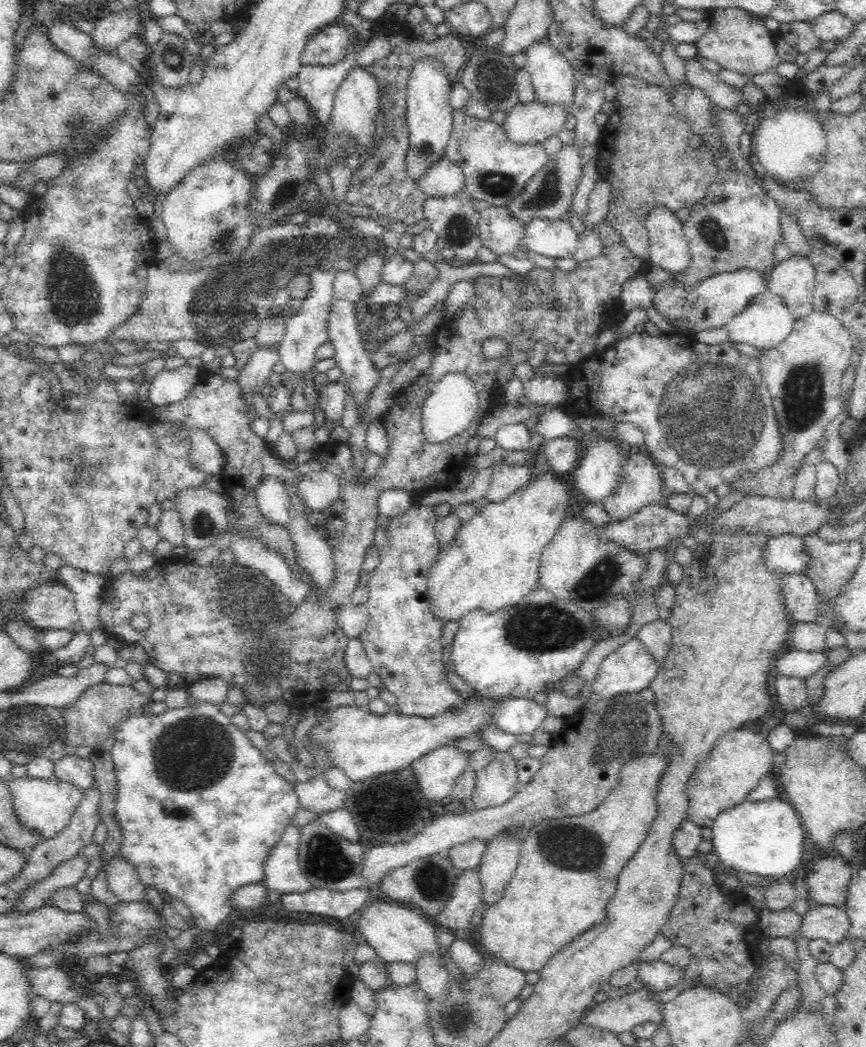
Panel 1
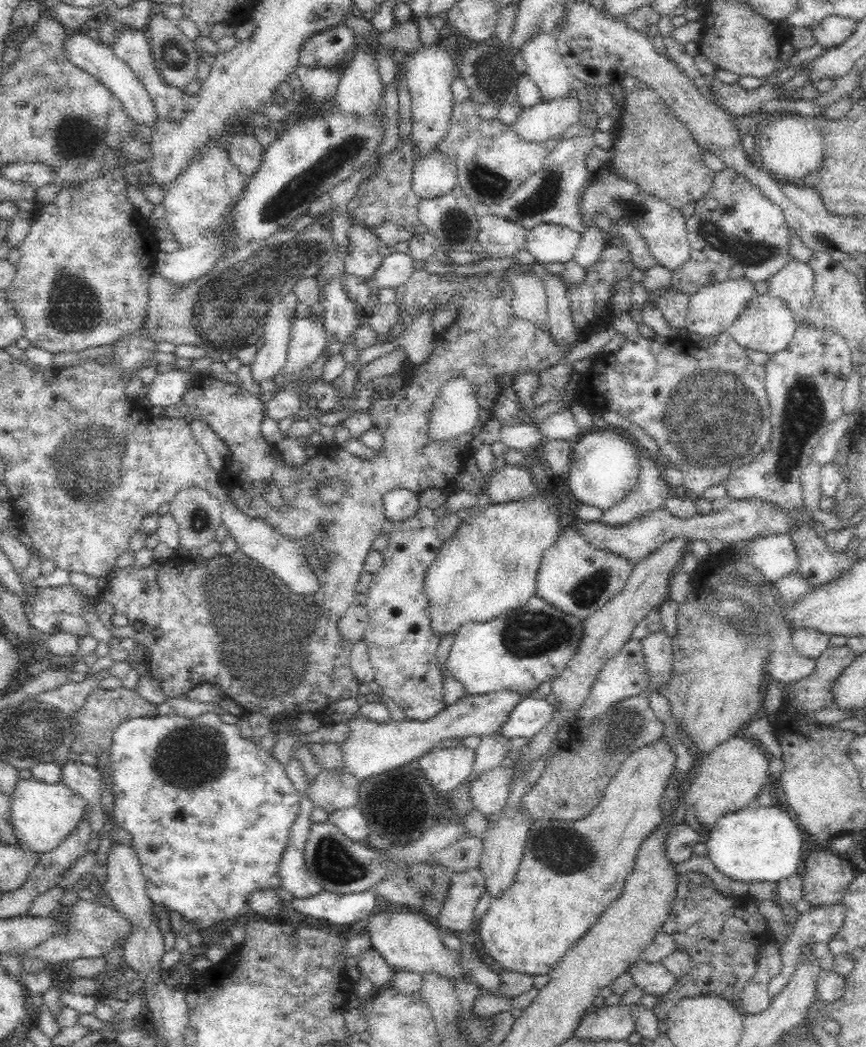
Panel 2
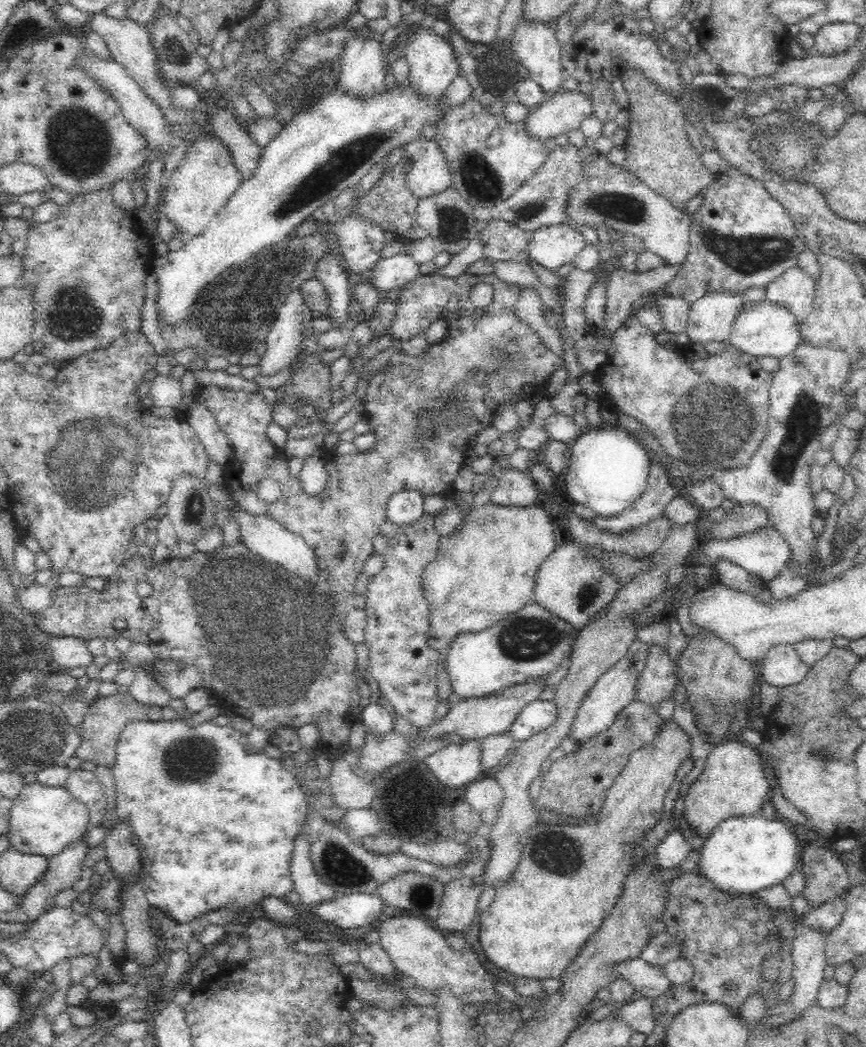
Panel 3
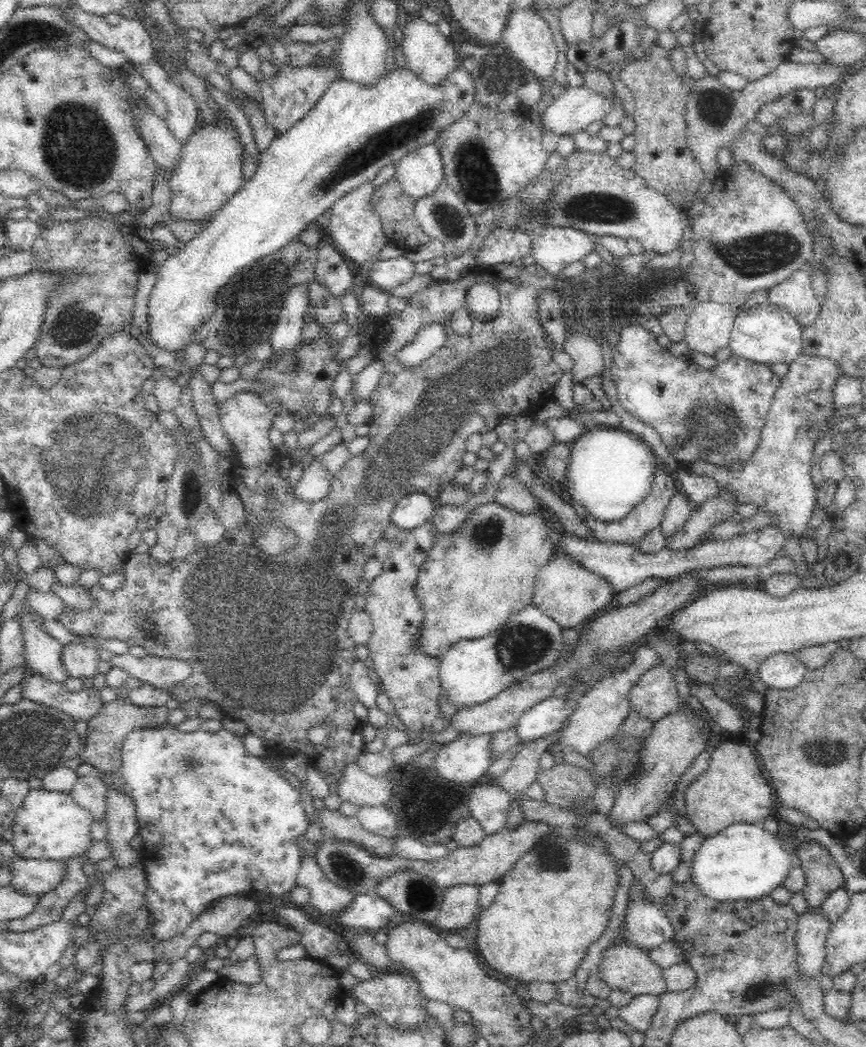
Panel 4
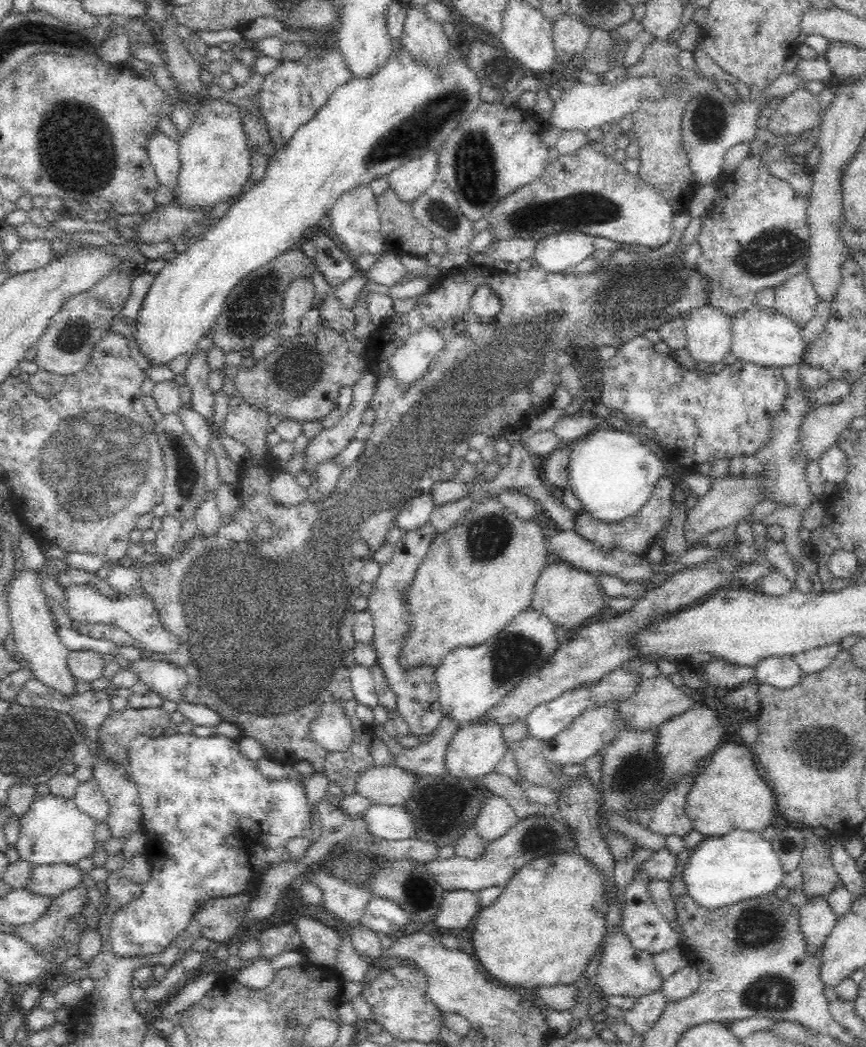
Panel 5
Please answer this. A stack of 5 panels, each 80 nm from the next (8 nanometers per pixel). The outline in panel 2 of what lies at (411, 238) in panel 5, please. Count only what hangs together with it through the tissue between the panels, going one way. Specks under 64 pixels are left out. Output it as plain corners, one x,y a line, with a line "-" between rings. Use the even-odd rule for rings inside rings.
411,140
406,142
406,150
398,148
394,154
389,154
377,168
370,180
362,181
357,193
349,203
349,214
358,222
367,226
378,227
387,222
398,224
400,228
410,231
414,235
420,235
426,228
418,220
418,207
421,199
413,191
413,165
415,153
412,152

